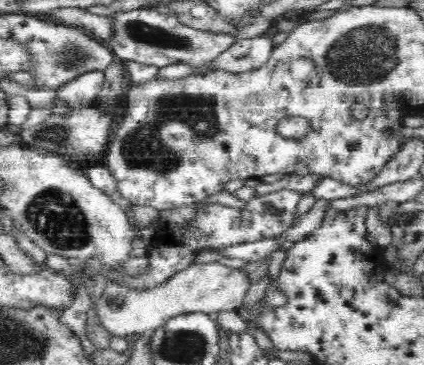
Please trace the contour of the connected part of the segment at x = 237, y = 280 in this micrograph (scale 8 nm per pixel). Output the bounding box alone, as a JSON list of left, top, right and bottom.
[97,261,253,337]

